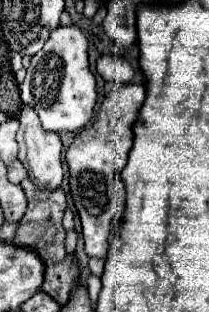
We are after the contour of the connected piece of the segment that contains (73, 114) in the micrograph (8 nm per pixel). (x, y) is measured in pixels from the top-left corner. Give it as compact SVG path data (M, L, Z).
M75 24L57 26L49 34L45 46L31 58L27 76L21 84L21 100L39 114L41 126L45 130L77 132L91 122L95 114L97 92L95 92L95 76L89 68L87 46L89 46L87 38Z

